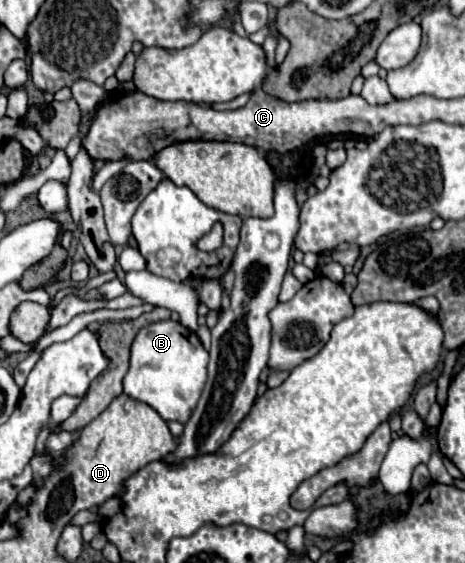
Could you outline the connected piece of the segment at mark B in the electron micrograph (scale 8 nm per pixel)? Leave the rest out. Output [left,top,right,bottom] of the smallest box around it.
[124,321,208,423]

